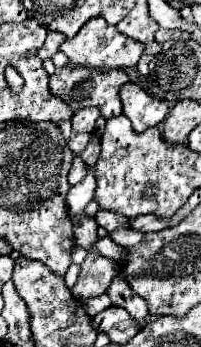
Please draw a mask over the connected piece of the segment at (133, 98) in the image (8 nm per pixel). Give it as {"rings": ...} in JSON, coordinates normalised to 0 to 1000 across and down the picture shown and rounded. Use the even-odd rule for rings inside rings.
{"rings":[[[627,239],[597,262],[597,285],[617,303],[617,331],[657,349],[657,366],[677,383],[716,383],[726,372],[776,366],[826,343],[826,326],[836,326],[826,297],[756,285],[677,239]]]}

